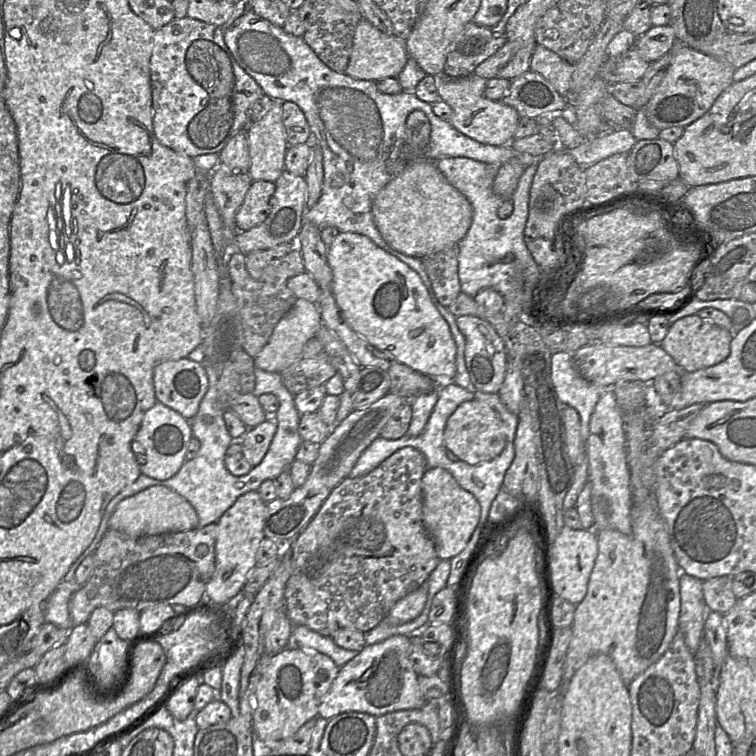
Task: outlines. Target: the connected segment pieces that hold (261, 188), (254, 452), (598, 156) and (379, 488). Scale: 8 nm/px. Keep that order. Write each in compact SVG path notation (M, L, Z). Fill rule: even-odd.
M253 181L236 214L237 231L247 231L261 224L270 213L270 200L275 193L273 182Z
M268 415L268 419L265 422L255 428L248 428L244 436L234 439L234 441L243 446L249 462L253 467L259 465L263 460L276 430L277 421L275 415Z
M612 129L593 139L585 139L578 147L565 149L581 168L588 168L615 154L628 154L636 143L630 130Z
M403 447L367 475L358 478L347 477L332 490L308 525L291 541L292 573L286 583L284 596L286 614L294 626L306 626L326 637L332 637L342 629L366 633L386 617L398 600L416 590L429 578L441 559L422 521L422 478L426 470L427 461L424 454L413 447Z

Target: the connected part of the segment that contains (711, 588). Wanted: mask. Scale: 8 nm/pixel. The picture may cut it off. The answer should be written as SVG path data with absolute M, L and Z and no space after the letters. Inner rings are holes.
M719 576L703 581L704 601L709 611L727 613L736 603L733 593L733 577Z

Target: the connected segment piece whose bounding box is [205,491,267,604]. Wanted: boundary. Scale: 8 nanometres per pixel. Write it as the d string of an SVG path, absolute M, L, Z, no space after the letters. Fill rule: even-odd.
M250 491L241 495L218 520L215 571L206 586L205 598L226 604L243 589L247 574L257 565L256 553L265 538L266 505L258 491Z

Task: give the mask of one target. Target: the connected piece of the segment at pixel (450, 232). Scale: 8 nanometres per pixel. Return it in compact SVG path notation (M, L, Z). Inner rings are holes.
M417 159L383 187L373 199L375 225L385 242L394 250L424 258L455 246L472 223L472 207L467 198L441 174L435 162Z

